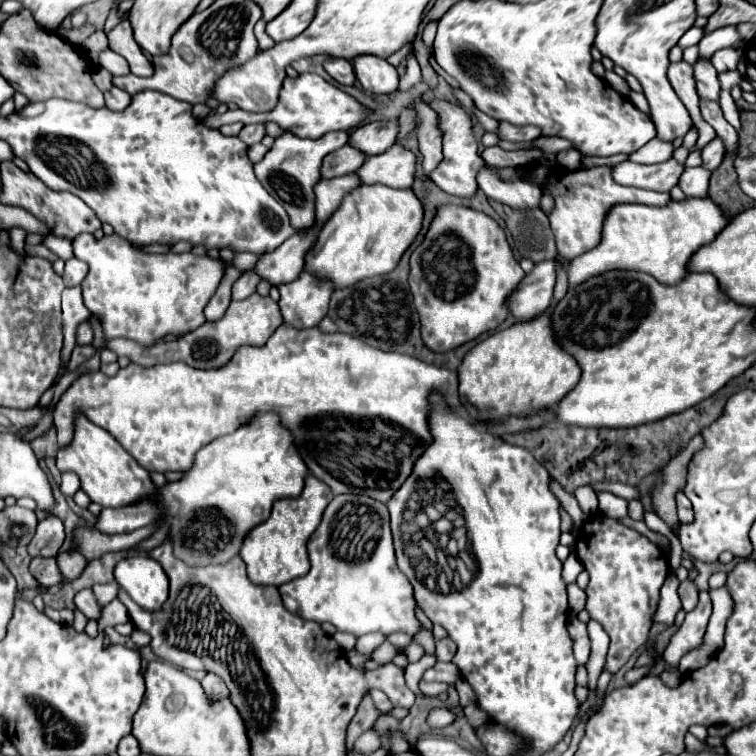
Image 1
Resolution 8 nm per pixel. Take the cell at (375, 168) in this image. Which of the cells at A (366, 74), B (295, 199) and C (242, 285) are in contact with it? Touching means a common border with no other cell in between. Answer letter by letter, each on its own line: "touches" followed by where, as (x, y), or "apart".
A: apart
B: apart
C: apart

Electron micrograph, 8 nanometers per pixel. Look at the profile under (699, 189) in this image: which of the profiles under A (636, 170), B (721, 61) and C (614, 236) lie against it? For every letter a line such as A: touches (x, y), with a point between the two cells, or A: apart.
A: touches (678, 176)
B: apart
C: touches (697, 197)

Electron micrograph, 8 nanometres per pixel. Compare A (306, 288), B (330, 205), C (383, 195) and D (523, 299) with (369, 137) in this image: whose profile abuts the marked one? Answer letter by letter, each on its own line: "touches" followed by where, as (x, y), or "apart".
A: apart
B: apart
C: apart
D: apart

